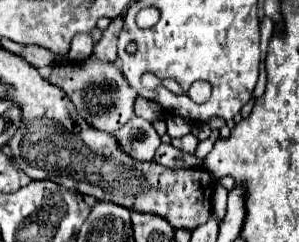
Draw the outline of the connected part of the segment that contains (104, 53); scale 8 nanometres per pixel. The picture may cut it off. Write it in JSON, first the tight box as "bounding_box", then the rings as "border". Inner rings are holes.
{"bounding_box":[93,17,123,63],"border":[[[115,17],[111,21],[111,25],[107,27],[107,31],[103,33],[101,41],[95,45],[93,55],[97,59],[101,59],[103,63],[115,63],[115,59],[117,59],[117,37],[119,37],[121,27],[123,27],[123,19]]]}

